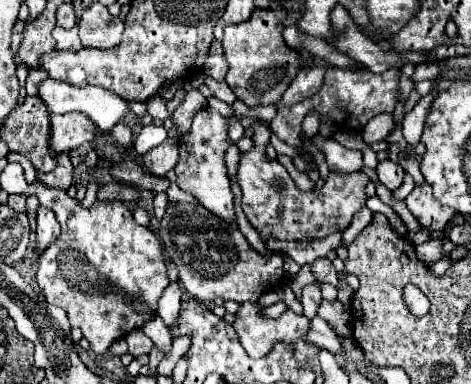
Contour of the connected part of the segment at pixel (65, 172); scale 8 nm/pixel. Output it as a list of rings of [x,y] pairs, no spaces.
[[[61,154],[61,156],[57,156],[55,170],[47,172],[47,174],[39,174],[37,180],[41,180],[43,186],[53,186],[53,188],[67,190],[73,182],[71,174],[73,174],[73,166],[71,166],[71,160],[69,160],[69,154]]]

